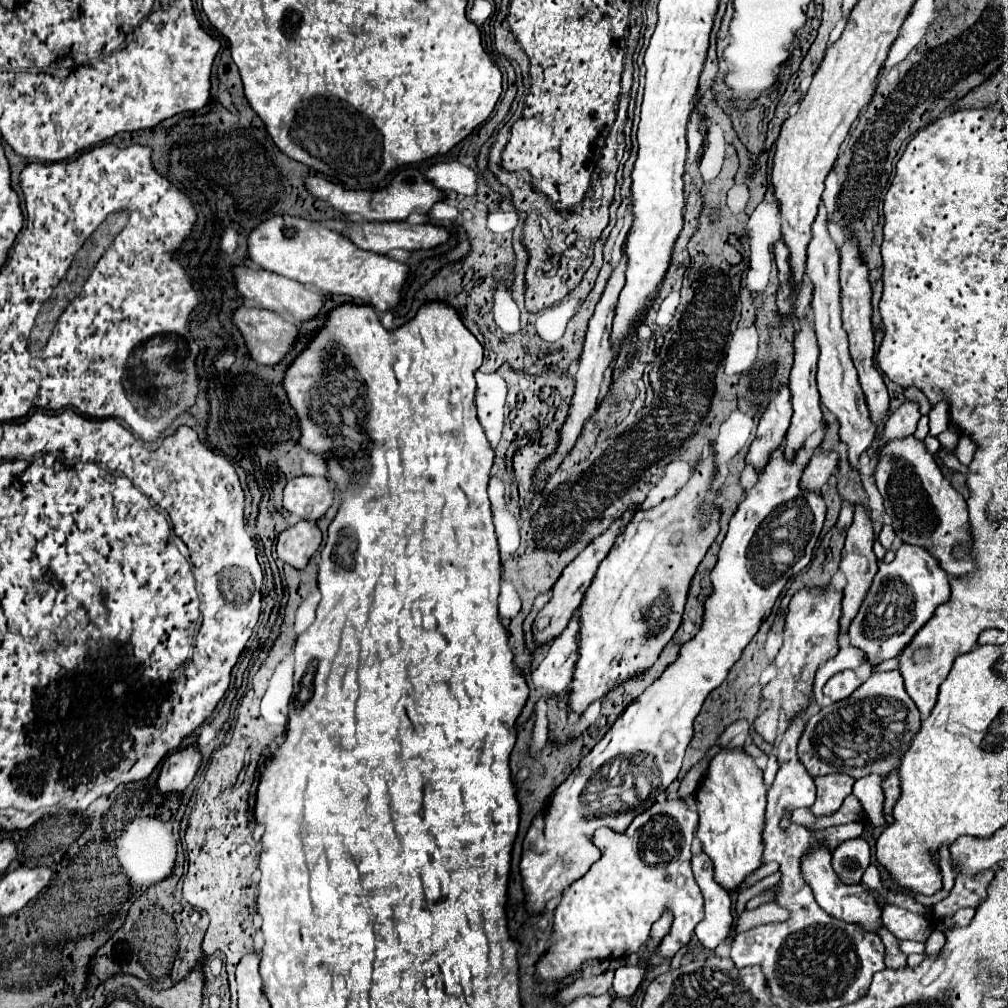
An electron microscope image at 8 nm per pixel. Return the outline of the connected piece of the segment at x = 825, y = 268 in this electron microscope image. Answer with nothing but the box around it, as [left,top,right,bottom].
[807,207,877,467]

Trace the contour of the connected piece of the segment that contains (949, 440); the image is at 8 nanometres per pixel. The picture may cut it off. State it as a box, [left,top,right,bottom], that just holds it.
[937,425,959,453]

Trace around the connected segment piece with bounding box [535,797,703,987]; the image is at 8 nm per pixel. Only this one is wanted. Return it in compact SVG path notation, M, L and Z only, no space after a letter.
M665 797L665 799L657 801L655 805L647 807L643 813L639 813L639 815L633 819L633 823L631 823L623 833L617 833L617 831L613 831L613 829L609 829L609 827L599 827L599 829L593 833L591 843L593 843L595 847L599 847L601 859L595 861L583 877L579 877L577 881L573 881L573 883L561 893L561 899L559 899L559 903L557 903L557 907L555 907L555 915L553 915L551 945L547 947L547 951L543 953L543 957L541 957L541 959L537 961L537 965L535 965L537 983L539 983L539 985L545 985L545 987L547 987L547 985L557 985L557 983L561 983L563 979L577 975L577 973L581 971L583 963L593 963L595 959L625 959L625 957L631 955L631 953L639 953L639 951L647 945L647 941L649 941L651 925L653 925L655 921L659 921L665 911L673 915L673 923L671 923L669 933L667 933L667 935L659 941L659 945L655 947L653 955L655 955L657 959L673 959L673 957L677 955L677 951L681 951L685 945L689 945L691 935L693 935L693 929L695 929L695 925L699 923L701 915L703 915L703 897L701 897L701 891L699 891L699 887L697 887L697 883L695 883L695 879L693 879L691 865L689 865L689 861L691 861L691 841L693 841L693 831L695 831L695 827L697 827L697 813L691 811L691 809L687 807L687 799L681 799L681 797L673 797L673 799L671 799L671 797Z

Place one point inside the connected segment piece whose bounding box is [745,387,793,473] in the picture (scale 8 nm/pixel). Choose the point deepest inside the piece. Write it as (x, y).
(774, 423)

